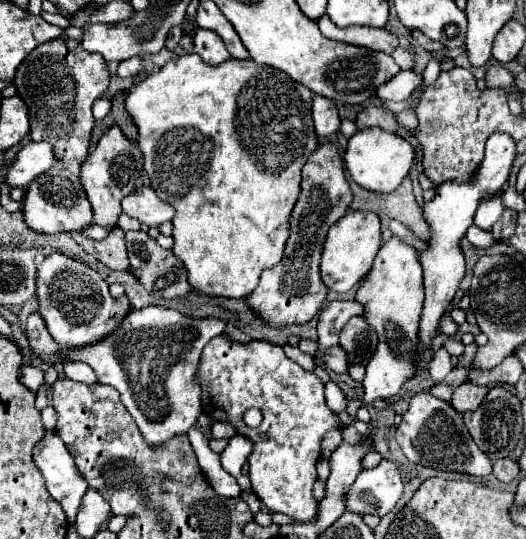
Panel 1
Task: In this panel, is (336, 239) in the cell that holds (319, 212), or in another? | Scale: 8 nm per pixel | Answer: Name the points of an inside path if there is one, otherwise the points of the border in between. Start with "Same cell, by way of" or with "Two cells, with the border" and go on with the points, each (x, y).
Two cells, with the border (329, 292), (320, 275), (323, 244), (325, 243), (329, 228), (334, 226), (350, 211)

